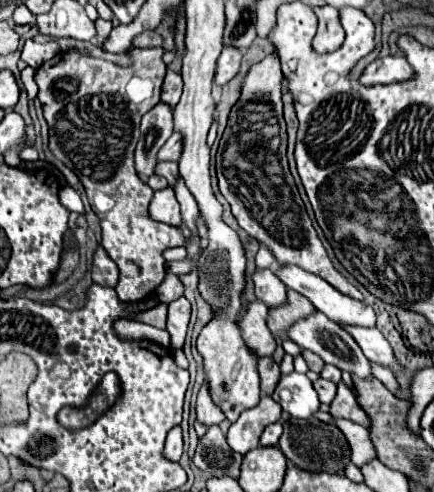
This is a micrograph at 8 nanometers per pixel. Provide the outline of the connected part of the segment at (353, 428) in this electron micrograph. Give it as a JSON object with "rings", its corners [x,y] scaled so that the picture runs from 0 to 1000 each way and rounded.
{"rings":[[[770,852],[770,860],[797,884],[806,913],[811,913],[811,941],[820,949],[834,949],[839,941],[866,933],[866,909],[857,909],[843,868],[825,864],[825,860],[806,860],[802,852]]]}

